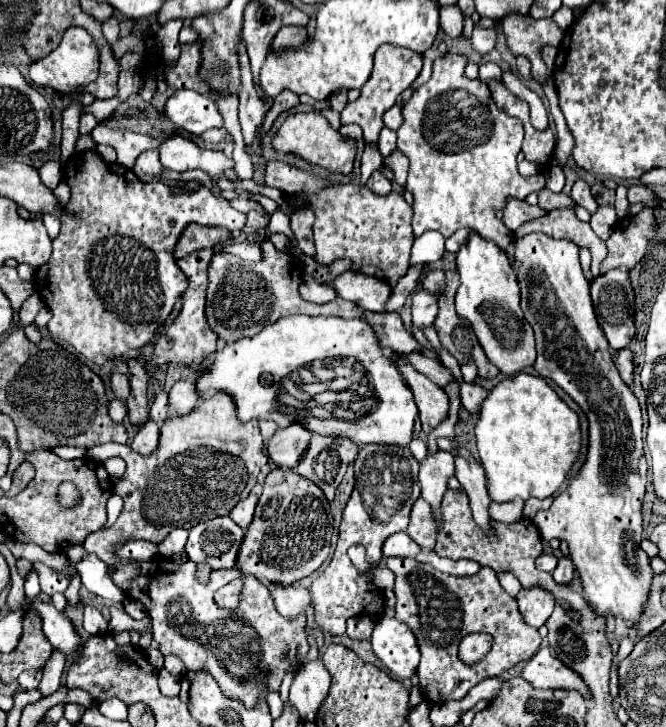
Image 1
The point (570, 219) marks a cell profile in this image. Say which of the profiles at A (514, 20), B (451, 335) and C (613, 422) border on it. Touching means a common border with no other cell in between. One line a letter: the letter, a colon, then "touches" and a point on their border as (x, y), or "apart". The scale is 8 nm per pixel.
A: apart
B: apart
C: touches (550, 236)

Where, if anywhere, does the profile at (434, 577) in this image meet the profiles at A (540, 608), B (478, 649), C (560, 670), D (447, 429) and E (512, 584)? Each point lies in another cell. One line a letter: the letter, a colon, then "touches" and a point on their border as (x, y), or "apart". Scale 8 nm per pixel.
A: touches (523, 616)
B: touches (481, 658)
C: touches (533, 656)
D: apart
E: touches (503, 587)

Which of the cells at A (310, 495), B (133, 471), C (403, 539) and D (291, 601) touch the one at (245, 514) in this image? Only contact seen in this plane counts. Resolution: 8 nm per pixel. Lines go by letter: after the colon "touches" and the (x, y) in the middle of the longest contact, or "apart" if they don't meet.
A: touches (256, 503)
B: touches (242, 499)
C: apart
D: apart

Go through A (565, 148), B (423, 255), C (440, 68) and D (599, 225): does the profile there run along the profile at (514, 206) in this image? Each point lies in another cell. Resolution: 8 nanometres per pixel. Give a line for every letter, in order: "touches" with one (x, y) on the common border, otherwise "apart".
A: apart
B: apart
C: touches (511, 196)
D: apart

